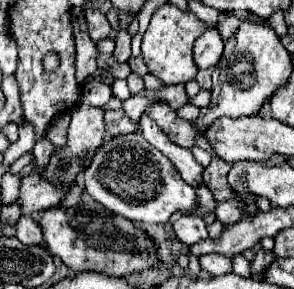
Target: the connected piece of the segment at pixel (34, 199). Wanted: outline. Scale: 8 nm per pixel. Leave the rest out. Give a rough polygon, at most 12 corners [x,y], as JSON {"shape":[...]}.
{"shape":[[34,172],[22,178],[22,214],[54,208],[68,186]]}

